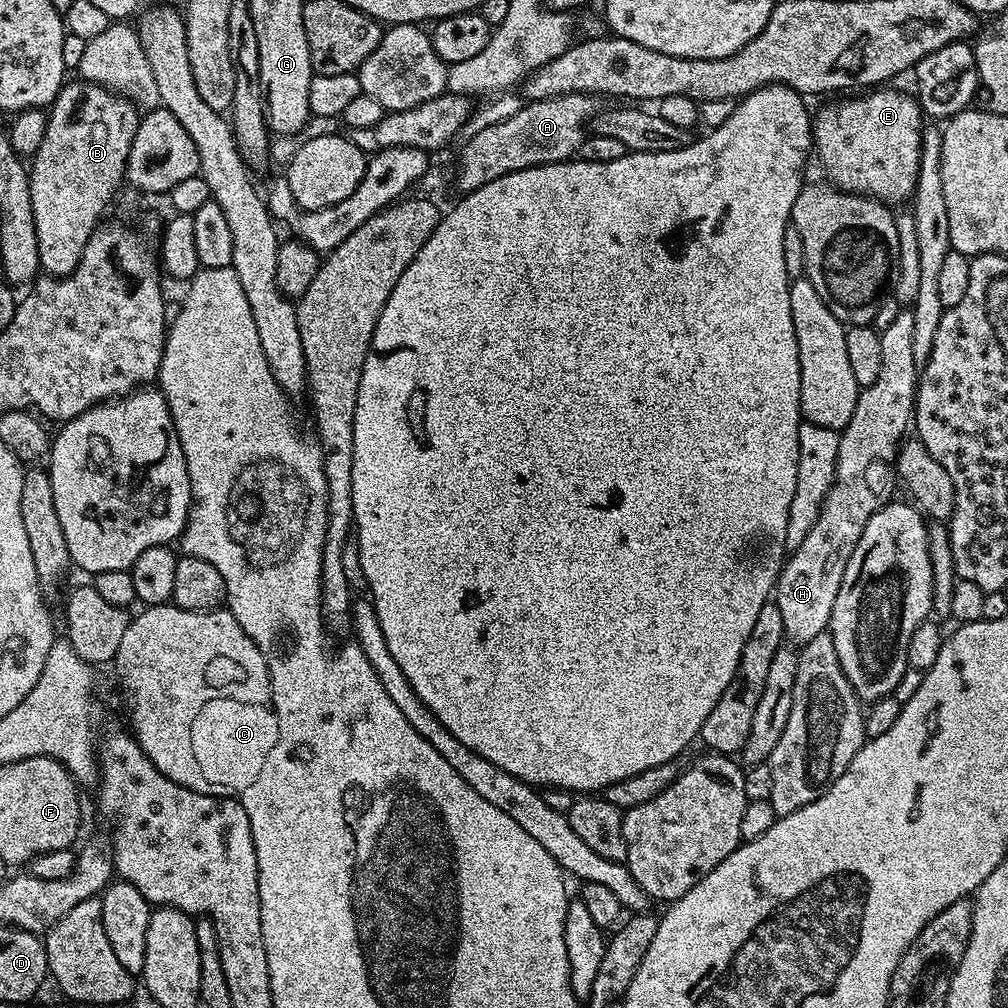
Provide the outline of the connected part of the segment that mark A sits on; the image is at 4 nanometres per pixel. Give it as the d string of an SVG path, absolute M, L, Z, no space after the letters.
M586 93L551 96L545 100L529 100L517 107L505 120L499 120L494 126L486 126L486 130L471 133L460 152L460 173L456 176L456 184L461 193L478 190L478 186L486 186L486 182L494 182L494 178L502 178L502 174L514 174L514 170L526 170L543 164L560 164L576 156L576 151L584 141L586 129L601 111L601 101Z

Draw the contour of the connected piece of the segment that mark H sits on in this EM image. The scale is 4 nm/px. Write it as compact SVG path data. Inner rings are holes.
M901 310L894 322L883 328L879 335L882 344L882 366L878 378L874 379L872 385L861 387L854 414L839 433L836 476L821 504L817 520L802 544L792 550L785 559L784 566L780 569L780 577L776 579L774 602L782 613L784 635L796 646L803 646L810 642L810 638L829 631L834 598L838 598L842 574L846 574L846 562L850 562L850 554L854 554L854 546L858 546L858 538L862 538L866 522L870 522L877 510L893 499L892 491L898 488L896 450L902 443L902 437L905 435L903 432L907 428L909 431L916 410L918 366L914 362L914 314L911 310Z

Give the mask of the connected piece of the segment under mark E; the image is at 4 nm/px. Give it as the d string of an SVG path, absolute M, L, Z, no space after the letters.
M872 90L867 94L856 94L853 100L840 100L837 104L828 104L820 113L815 113L812 125L812 143L814 145L814 156L820 159L820 164L824 167L827 183L837 187L842 192L854 192L862 196L872 196L876 200L882 200L889 206L897 206L903 202L911 201L912 192L916 189L916 179L918 178L918 166L920 165L920 155L922 154L922 134L926 127L926 117L920 111L920 102L915 95L904 92L884 92L888 90Z

